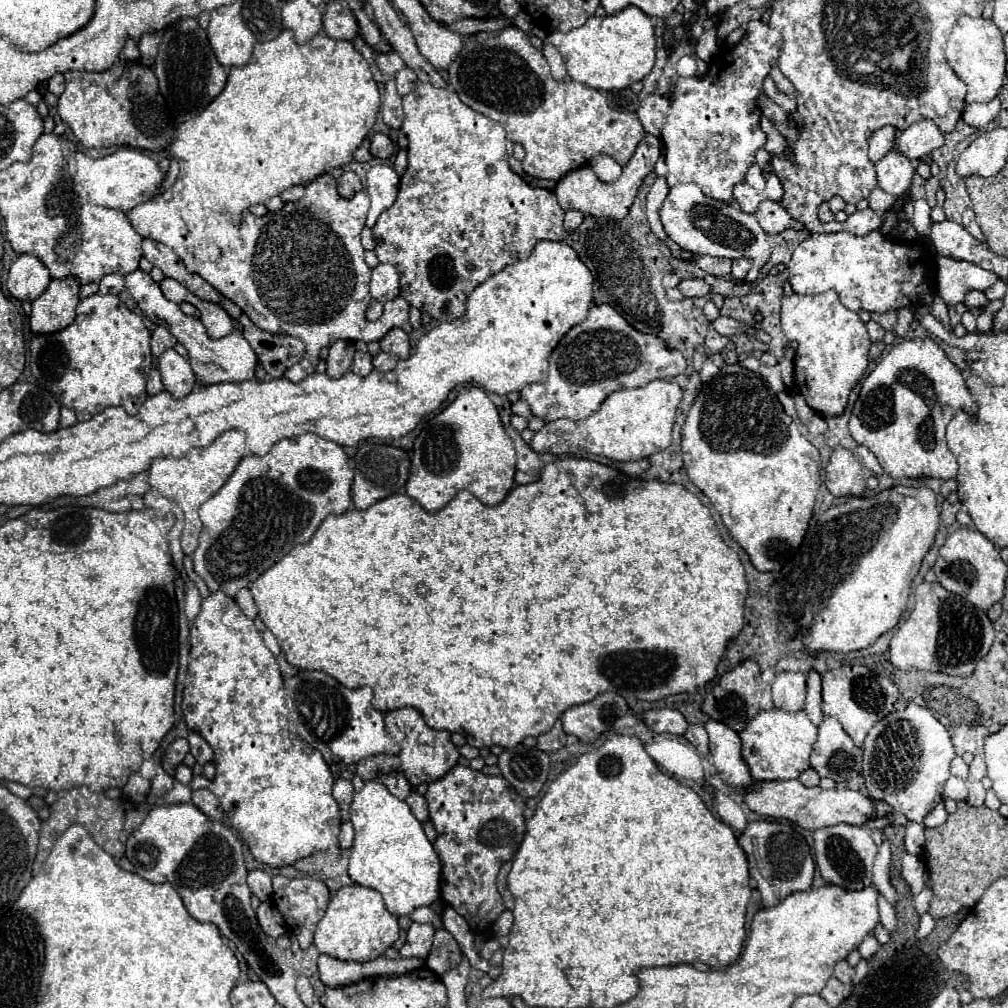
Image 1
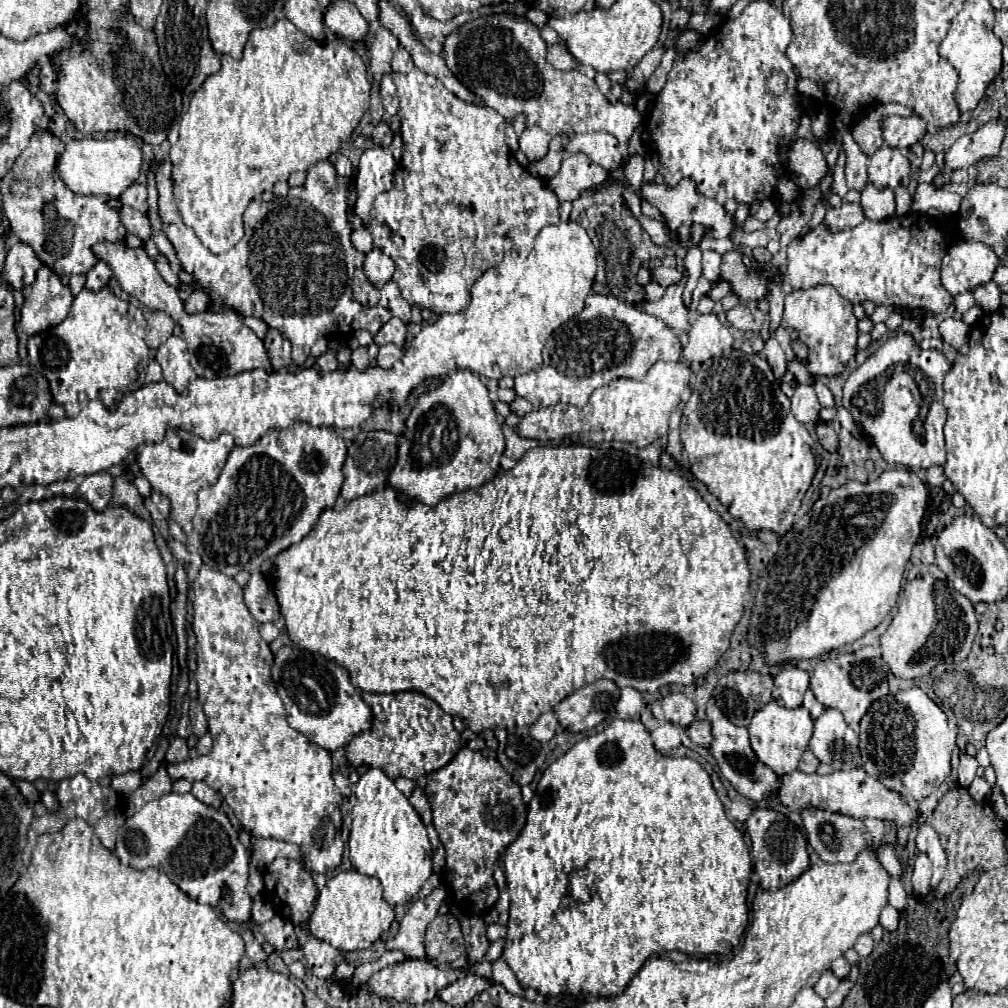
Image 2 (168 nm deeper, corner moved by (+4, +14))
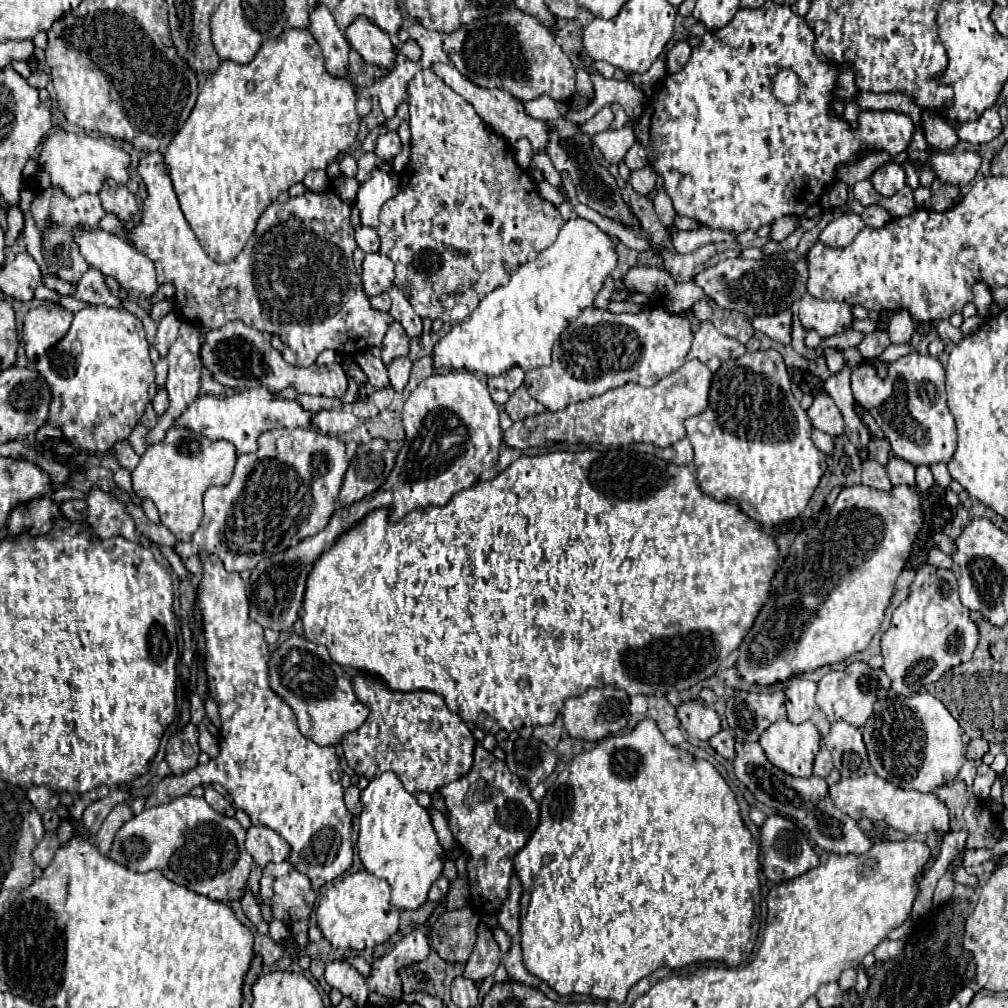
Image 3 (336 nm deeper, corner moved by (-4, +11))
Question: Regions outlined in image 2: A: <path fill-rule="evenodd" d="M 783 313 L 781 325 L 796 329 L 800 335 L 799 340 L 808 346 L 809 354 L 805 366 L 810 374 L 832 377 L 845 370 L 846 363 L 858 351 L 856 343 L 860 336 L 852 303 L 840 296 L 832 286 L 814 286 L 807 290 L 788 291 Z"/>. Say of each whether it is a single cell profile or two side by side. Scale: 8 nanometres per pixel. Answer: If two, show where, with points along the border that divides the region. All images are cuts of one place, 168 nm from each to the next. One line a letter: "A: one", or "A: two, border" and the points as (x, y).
A: one

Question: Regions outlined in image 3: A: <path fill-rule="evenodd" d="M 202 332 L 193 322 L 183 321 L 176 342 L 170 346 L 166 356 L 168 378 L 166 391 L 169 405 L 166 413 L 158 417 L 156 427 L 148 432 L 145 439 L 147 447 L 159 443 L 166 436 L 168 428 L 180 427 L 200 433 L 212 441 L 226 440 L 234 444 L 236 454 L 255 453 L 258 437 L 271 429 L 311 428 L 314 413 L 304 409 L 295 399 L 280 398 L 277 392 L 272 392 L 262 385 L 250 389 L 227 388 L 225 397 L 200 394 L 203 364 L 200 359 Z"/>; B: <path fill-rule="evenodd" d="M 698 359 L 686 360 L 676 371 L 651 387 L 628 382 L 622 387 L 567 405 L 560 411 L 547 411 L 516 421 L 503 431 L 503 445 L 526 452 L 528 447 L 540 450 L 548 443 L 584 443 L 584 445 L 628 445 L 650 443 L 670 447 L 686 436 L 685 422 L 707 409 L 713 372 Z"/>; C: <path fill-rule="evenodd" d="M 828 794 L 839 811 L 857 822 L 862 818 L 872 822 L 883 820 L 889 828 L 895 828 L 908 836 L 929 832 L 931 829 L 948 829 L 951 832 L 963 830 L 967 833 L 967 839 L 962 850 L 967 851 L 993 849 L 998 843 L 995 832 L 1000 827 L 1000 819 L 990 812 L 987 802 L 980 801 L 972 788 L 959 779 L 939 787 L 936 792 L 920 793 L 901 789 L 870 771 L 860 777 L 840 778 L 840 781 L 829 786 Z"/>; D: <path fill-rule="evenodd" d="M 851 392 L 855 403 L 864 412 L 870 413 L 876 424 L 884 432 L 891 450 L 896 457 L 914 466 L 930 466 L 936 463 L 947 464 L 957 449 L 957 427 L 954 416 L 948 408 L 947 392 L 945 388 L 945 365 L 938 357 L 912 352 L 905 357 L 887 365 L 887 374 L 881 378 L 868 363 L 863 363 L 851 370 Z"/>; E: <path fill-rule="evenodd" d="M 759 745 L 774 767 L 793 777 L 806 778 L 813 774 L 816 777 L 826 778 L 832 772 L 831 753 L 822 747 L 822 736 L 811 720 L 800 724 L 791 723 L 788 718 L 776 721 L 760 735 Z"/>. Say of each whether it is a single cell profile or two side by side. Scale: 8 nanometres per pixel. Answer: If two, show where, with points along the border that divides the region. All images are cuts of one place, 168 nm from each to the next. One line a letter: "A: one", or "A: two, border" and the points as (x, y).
A: two, border (199, 393), (171, 423), (171, 426)
B: one
C: two, border (935, 792), (934, 794), (947, 808), (948, 828)
D: one
E: two, border (822, 747), (812, 761), (813, 773)

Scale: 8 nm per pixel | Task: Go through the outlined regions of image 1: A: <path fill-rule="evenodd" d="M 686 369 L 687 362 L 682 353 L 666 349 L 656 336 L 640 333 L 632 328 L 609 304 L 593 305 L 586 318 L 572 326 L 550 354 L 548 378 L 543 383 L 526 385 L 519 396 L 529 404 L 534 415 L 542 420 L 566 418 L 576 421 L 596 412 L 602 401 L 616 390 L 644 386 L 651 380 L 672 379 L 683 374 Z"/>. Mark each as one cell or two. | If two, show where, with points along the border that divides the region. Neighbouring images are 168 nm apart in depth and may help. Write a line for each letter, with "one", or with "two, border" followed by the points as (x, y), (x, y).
A: one

